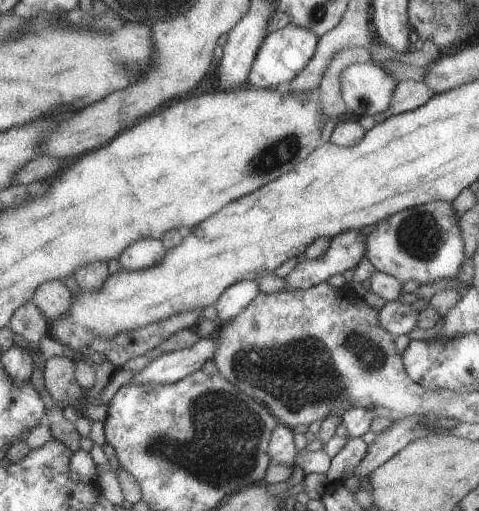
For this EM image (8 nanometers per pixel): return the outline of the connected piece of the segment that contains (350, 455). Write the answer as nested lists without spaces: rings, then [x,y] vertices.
[[[360,437],[348,440],[340,451],[331,459],[330,467],[325,476],[329,484],[343,482],[352,477],[352,472],[360,464],[366,454],[366,444]]]

